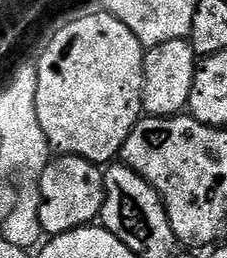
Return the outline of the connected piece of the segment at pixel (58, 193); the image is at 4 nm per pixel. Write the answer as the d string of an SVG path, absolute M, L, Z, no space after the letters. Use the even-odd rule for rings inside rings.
M58 155L51 159L45 169L41 170L38 181L38 218L43 234L50 237L59 237L61 233L67 233L73 229L83 229L86 225L95 224L102 216L102 204L104 203L104 179L103 170L94 162L83 157Z

